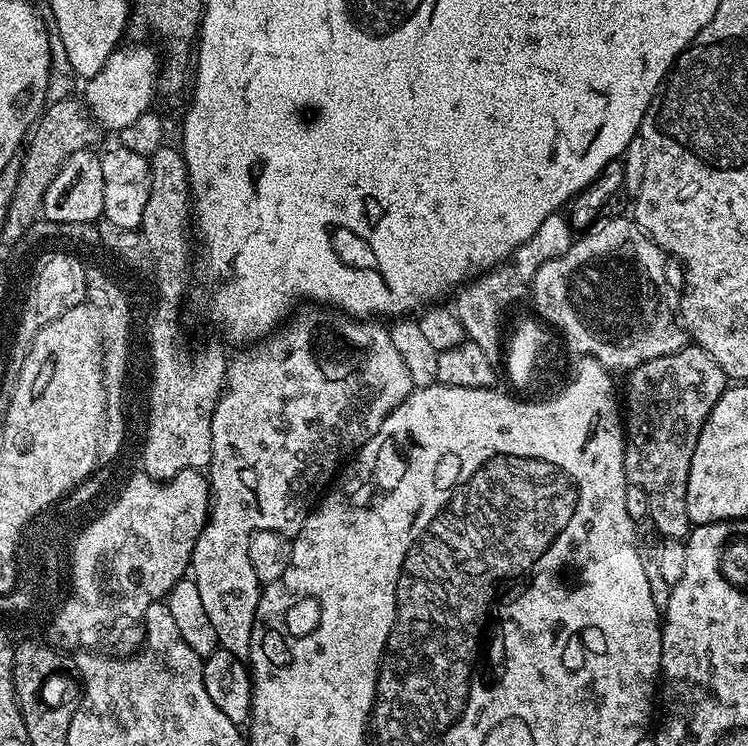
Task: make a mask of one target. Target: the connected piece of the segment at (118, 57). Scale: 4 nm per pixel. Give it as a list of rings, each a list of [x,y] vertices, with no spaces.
[[[121,46],[112,53],[112,57],[98,70],[98,74],[87,77],[83,103],[88,115],[101,129],[119,130],[130,126],[142,113],[153,107],[152,99],[158,96],[158,77],[162,64],[156,61],[156,52],[152,48],[127,48]]]

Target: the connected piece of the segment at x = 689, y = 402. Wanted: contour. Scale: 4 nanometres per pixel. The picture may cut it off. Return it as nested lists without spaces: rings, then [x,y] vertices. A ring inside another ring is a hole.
[[[685,346],[679,352],[654,358],[639,364],[627,373],[628,385],[622,388],[622,423],[624,426],[624,472],[628,483],[646,494],[649,510],[646,516],[654,520],[661,537],[670,540],[684,540],[690,531],[690,521],[686,514],[686,490],[690,478],[690,458],[694,458],[694,446],[698,446],[698,434],[714,410],[718,398],[729,387],[728,375],[706,354],[706,350],[695,346]]]

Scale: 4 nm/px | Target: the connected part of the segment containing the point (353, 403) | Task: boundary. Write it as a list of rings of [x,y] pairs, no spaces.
[[[308,302],[297,307],[291,319],[271,339],[256,346],[261,346],[261,348],[256,348],[253,352],[240,352],[229,364],[227,361],[220,400],[214,405],[211,416],[212,457],[206,469],[210,485],[208,520],[204,524],[198,542],[192,551],[190,576],[196,581],[198,594],[202,598],[202,606],[206,610],[206,615],[210,617],[210,623],[214,625],[217,645],[221,649],[229,651],[230,654],[236,655],[243,662],[247,661],[250,654],[250,638],[254,630],[254,618],[262,591],[258,574],[254,574],[254,566],[250,566],[250,538],[255,532],[262,530],[274,530],[285,534],[299,532],[300,525],[304,523],[317,501],[321,499],[322,493],[333,483],[334,477],[341,471],[346,457],[349,454],[359,452],[363,444],[370,442],[370,438],[374,438],[374,434],[378,434],[382,422],[386,422],[388,415],[414,390],[410,370],[406,370],[406,362],[402,362],[402,354],[398,354],[398,350],[394,347],[391,331],[385,325],[383,328],[380,324],[383,323],[373,322],[368,318],[347,316],[346,313],[337,309]]]

